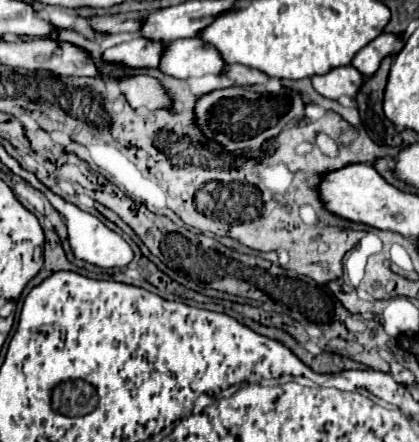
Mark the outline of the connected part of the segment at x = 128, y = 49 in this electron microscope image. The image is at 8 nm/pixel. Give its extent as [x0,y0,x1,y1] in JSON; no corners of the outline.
[102,35,164,69]

